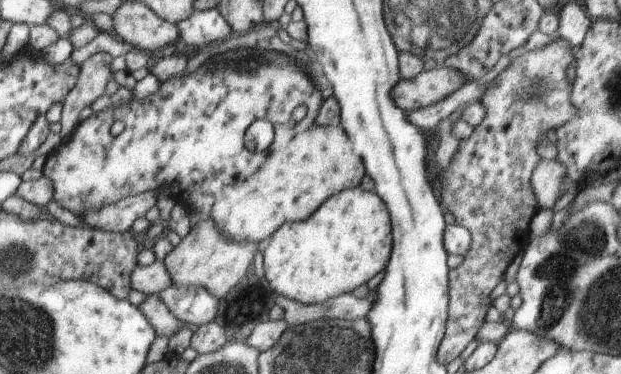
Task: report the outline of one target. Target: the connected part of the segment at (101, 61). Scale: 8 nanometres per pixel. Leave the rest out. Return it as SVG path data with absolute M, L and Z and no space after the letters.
M97 52L80 64L79 77L62 101L61 138L70 136L83 119L81 111L105 93L105 85L112 78L113 59L108 53Z

